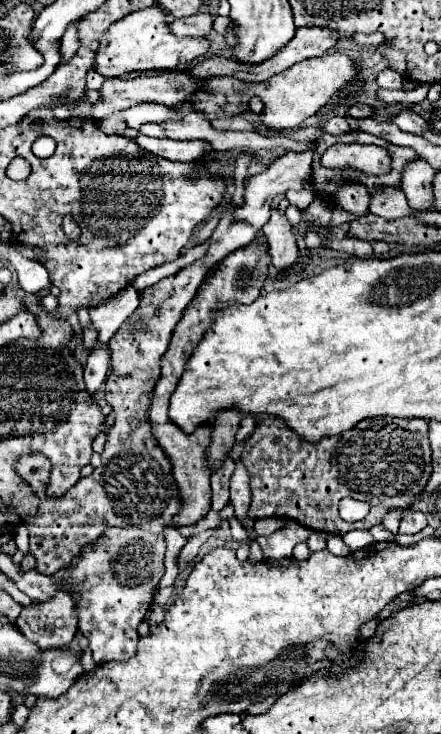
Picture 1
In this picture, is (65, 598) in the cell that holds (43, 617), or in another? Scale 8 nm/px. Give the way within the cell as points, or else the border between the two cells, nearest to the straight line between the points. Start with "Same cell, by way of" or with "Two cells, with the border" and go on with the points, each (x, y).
Same cell, by way of (42, 614)

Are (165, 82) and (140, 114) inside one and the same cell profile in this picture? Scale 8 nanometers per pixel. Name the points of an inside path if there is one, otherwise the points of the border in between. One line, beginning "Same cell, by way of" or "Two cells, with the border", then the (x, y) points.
Two cells, with the border (118, 115), (121, 114), (122, 111), (125, 111), (126, 109), (132, 108), (133, 106), (139, 104), (162, 104), (173, 108), (182, 107)

